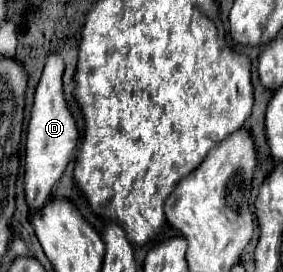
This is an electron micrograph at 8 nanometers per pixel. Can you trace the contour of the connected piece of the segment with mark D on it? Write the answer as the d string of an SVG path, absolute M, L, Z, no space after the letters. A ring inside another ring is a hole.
M50 52L46 56L44 72L38 80L38 88L34 92L34 106L28 124L28 138L26 138L26 200L30 210L42 208L50 194L60 180L62 172L66 170L70 156L78 144L78 122L74 112L70 110L66 96L64 96L64 58L60 52Z

